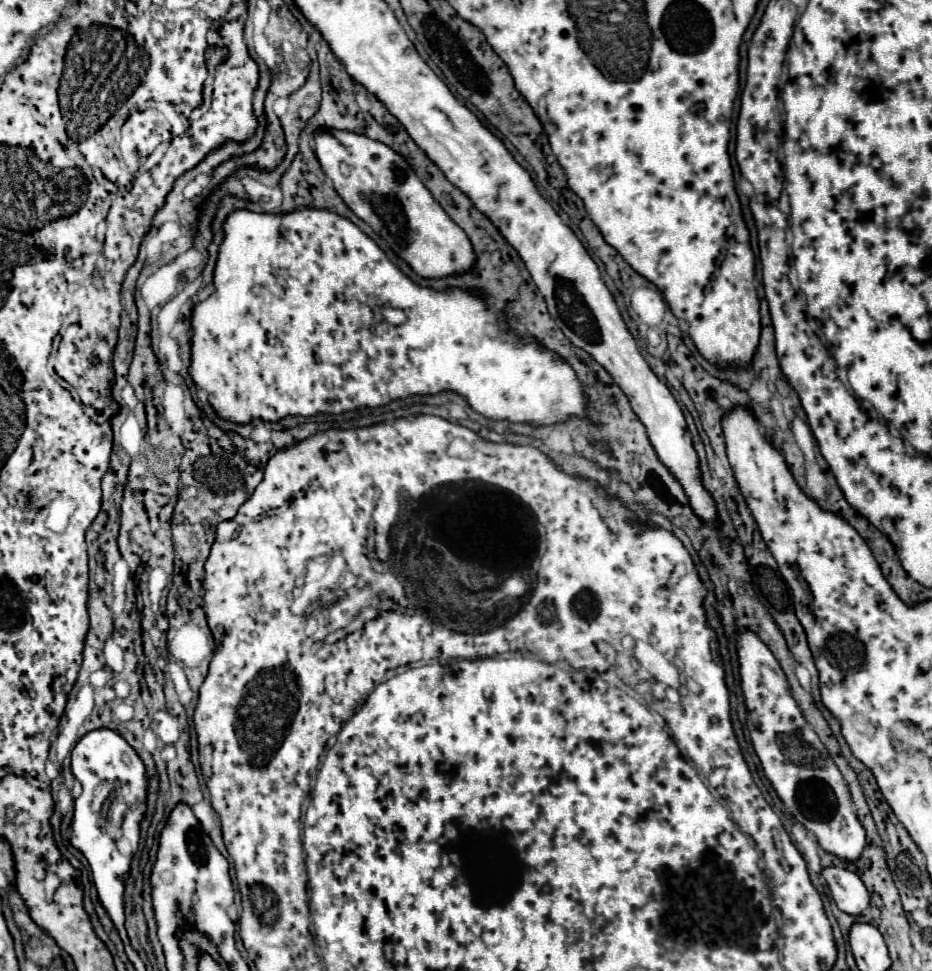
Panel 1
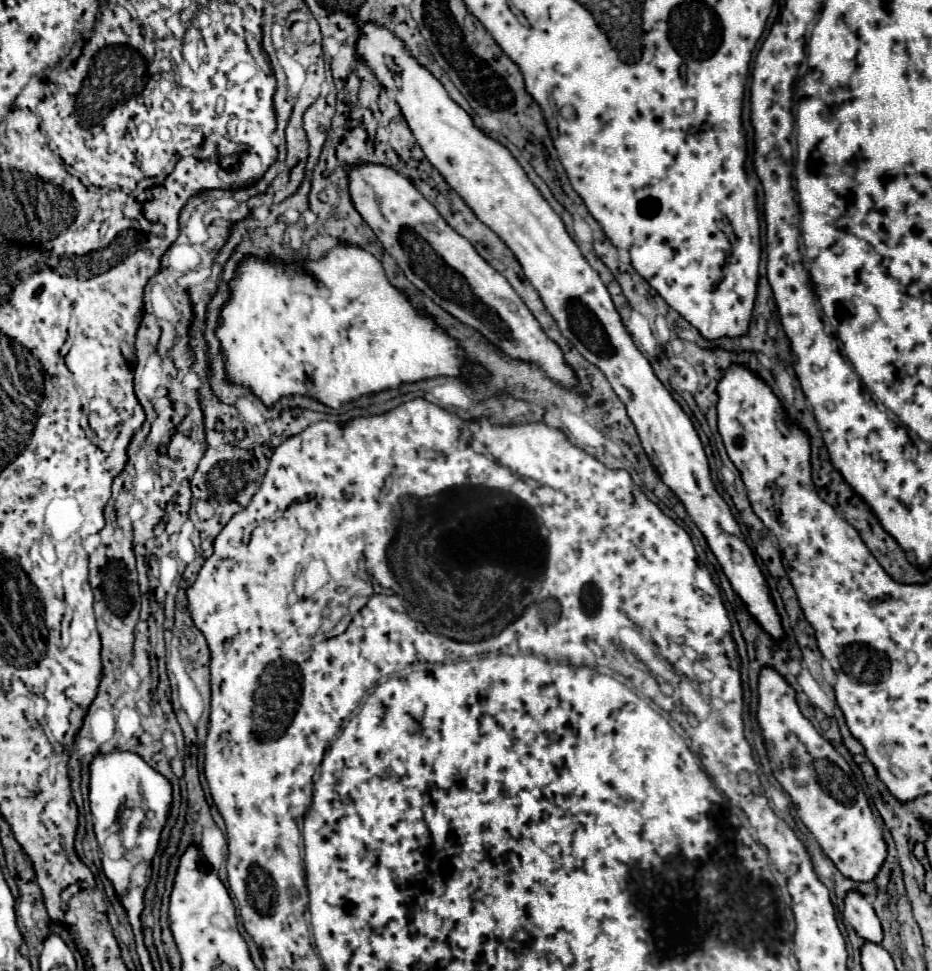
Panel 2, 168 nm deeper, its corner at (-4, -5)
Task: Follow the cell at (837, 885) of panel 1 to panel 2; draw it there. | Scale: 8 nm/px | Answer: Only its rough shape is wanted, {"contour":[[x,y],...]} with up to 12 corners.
{"contour":[[851,890],[845,898],[845,920],[857,934],[879,944],[879,918],[863,898]]}

